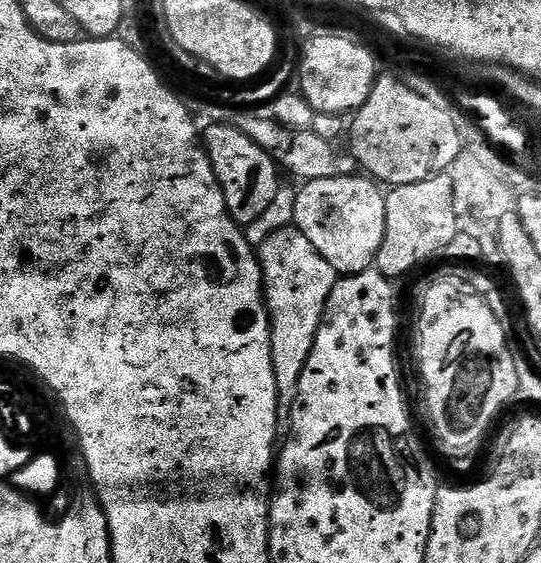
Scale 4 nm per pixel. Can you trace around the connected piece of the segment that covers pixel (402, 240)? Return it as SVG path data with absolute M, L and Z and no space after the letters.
M448 175L428 177L422 183L395 186L385 196L386 231L376 256L375 268L383 277L404 277L423 261L443 254L458 232L455 218L453 178Z

